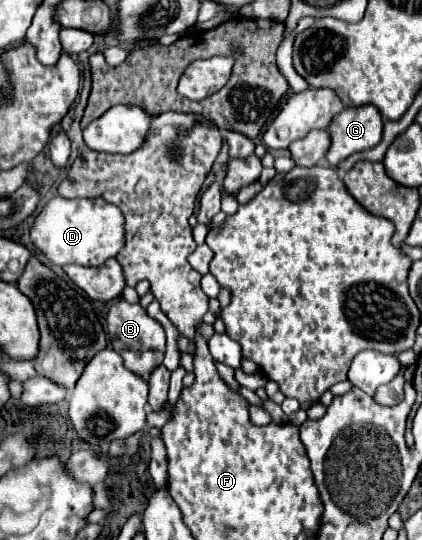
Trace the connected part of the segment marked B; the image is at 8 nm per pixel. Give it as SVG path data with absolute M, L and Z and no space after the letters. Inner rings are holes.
M125 299L115 301L111 305L111 309L109 309L109 315L107 315L107 333L109 333L111 347L115 351L119 351L119 355L125 361L125 365L131 371L135 371L137 375L143 375L147 379L149 373L153 371L153 367L163 363L163 353L165 353L163 327L159 325L159 321L151 319L147 315L147 311L139 303L131 305Z

